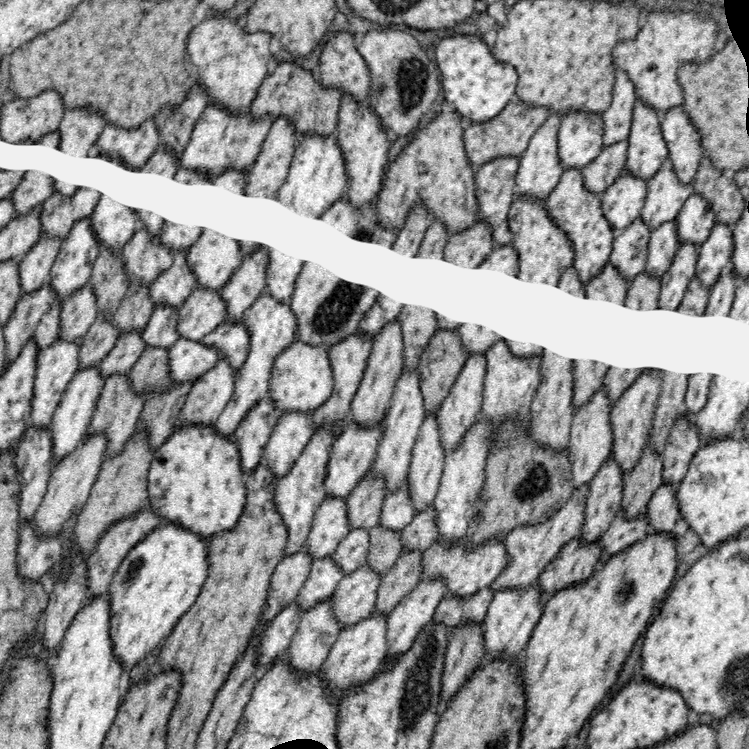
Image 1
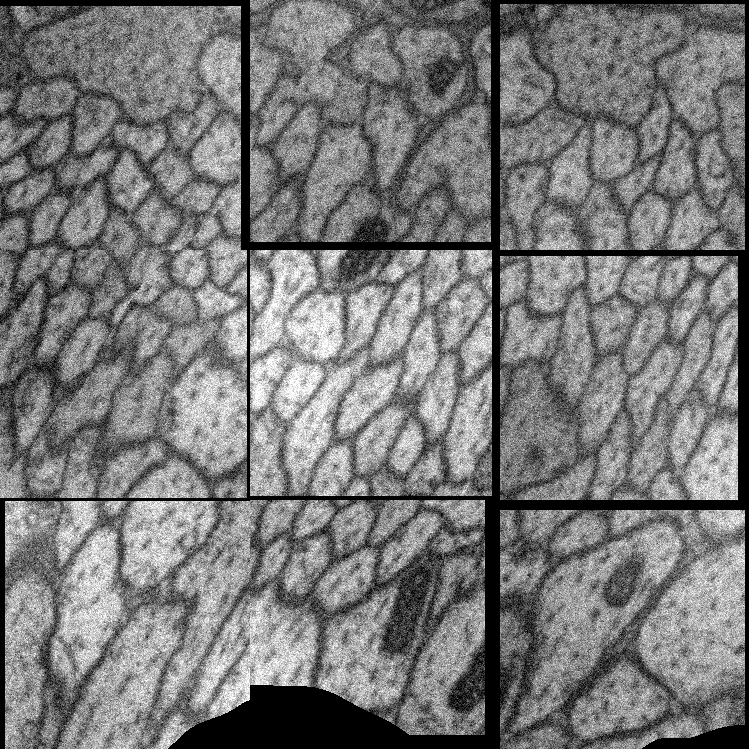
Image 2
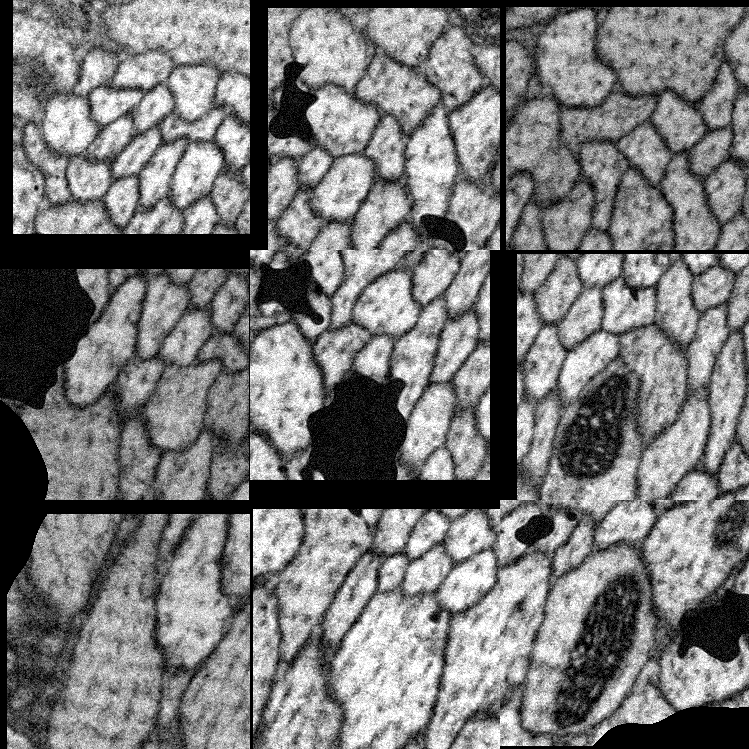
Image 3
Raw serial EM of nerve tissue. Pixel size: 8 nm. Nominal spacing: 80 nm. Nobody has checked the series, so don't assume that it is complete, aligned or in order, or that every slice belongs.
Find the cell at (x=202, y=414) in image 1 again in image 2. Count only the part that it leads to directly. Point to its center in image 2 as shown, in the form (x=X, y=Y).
(x=234, y=342)

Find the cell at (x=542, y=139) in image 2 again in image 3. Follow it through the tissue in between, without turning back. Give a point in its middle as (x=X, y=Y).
(x=620, y=114)

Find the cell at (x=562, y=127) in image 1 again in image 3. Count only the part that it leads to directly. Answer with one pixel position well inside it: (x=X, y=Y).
(x=681, y=125)

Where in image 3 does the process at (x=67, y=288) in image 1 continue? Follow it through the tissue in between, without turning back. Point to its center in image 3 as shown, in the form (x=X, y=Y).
(x=202, y=164)

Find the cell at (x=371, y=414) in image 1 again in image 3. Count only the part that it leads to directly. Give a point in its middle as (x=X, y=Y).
(x=476, y=266)

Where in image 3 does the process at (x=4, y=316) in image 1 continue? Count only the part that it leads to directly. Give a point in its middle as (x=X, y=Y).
(x=122, y=201)

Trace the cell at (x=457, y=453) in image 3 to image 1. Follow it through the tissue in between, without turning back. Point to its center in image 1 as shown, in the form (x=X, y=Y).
(x=386, y=546)

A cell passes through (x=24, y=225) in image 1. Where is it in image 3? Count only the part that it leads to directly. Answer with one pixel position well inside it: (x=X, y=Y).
(x=142, y=148)

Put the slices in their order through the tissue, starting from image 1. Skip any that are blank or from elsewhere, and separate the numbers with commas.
1, 2, 3

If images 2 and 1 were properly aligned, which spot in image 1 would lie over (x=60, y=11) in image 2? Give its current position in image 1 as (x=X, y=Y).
(x=40, y=17)

